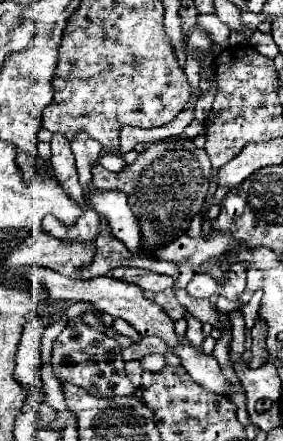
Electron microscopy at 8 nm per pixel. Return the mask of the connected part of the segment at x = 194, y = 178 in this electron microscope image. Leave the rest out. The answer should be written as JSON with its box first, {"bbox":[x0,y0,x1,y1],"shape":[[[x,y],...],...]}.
{"bbox":[92,139,212,247],"shape":[[[174,139],[162,141],[160,149],[154,149],[154,153],[152,145],[148,145],[138,153],[132,165],[126,165],[118,173],[94,165],[92,183],[96,189],[122,189],[128,193],[130,205],[140,219],[142,235],[146,235],[146,247],[154,247],[154,243],[166,243],[166,239],[174,239],[174,235],[184,235],[188,231],[192,217],[200,211],[208,193],[210,171],[212,165],[204,149],[196,149],[190,139]]]}

